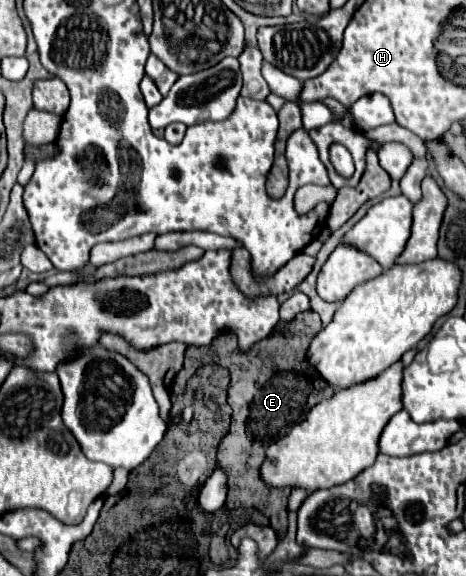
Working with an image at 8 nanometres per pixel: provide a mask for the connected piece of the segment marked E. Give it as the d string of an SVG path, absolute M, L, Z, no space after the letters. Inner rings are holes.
M304 311L294 321L278 327L268 339L256 343L248 353L238 351L238 341L234 331L220 333L210 345L196 347L190 345L186 349L184 367L176 375L180 383L186 383L194 371L204 363L218 363L230 371L232 383L228 389L228 403L232 407L232 425L230 431L222 437L218 445L218 465L228 475L228 499L226 507L256 507L262 511L276 529L282 539L288 527L288 495L290 489L270 489L262 477L258 477L258 469L266 459L266 447L274 441L278 433L286 433L294 423L302 421L302 417L320 401L334 393L320 373L308 365L308 347L312 337L322 331L322 321L318 313Z

